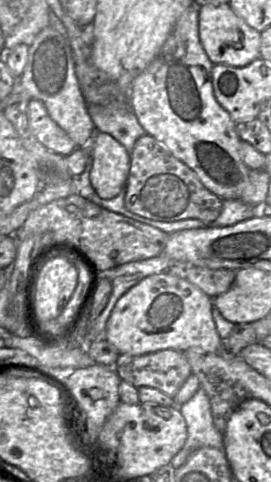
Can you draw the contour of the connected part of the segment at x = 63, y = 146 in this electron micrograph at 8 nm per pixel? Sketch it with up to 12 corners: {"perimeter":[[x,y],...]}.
{"perimeter":[[31,99],[31,131],[50,151],[68,156],[78,148],[51,119],[42,101]]}

